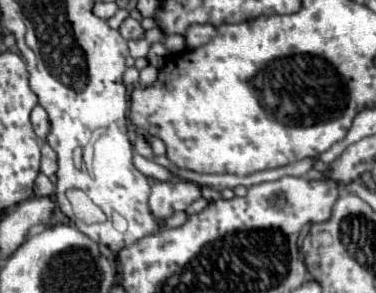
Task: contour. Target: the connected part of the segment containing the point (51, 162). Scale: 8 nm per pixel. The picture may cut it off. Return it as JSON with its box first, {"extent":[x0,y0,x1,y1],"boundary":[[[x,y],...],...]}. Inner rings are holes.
{"extent":[41,145,57,177],"boundary":[[[45,145],[41,151],[41,173],[51,177],[55,171],[57,171],[57,155],[49,145]]]}

